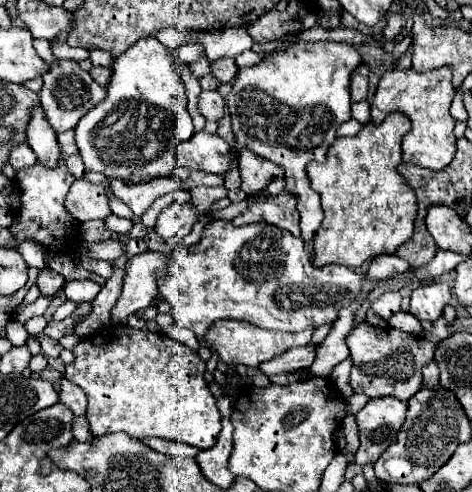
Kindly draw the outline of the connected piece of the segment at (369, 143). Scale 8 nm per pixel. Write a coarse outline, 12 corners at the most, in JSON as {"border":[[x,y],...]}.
{"border":[[403,113],[339,137],[307,177],[315,267],[361,267],[411,239]]}

